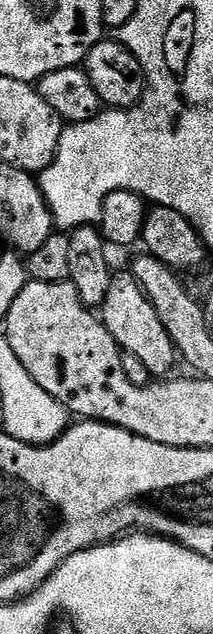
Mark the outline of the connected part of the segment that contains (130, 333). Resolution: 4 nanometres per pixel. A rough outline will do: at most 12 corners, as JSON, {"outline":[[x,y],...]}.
{"outline":[[132,273],[112,274],[98,317],[151,376],[178,362]]}

